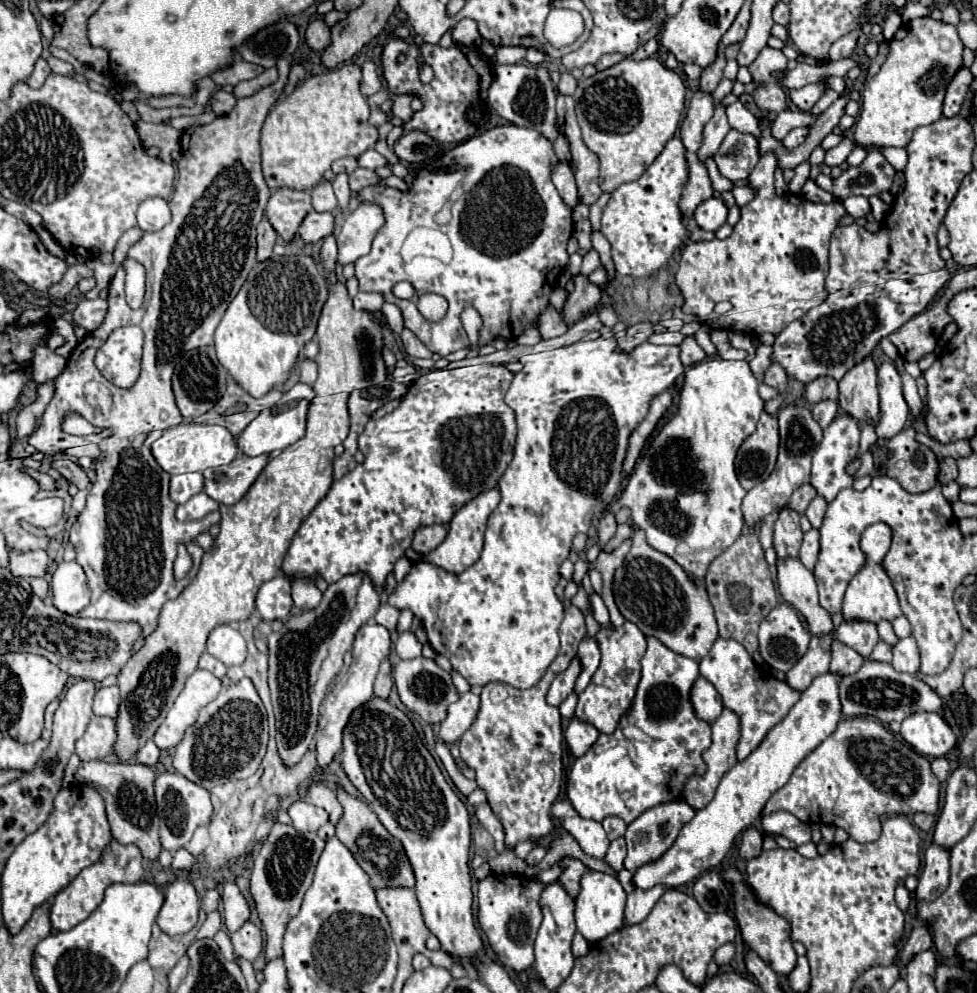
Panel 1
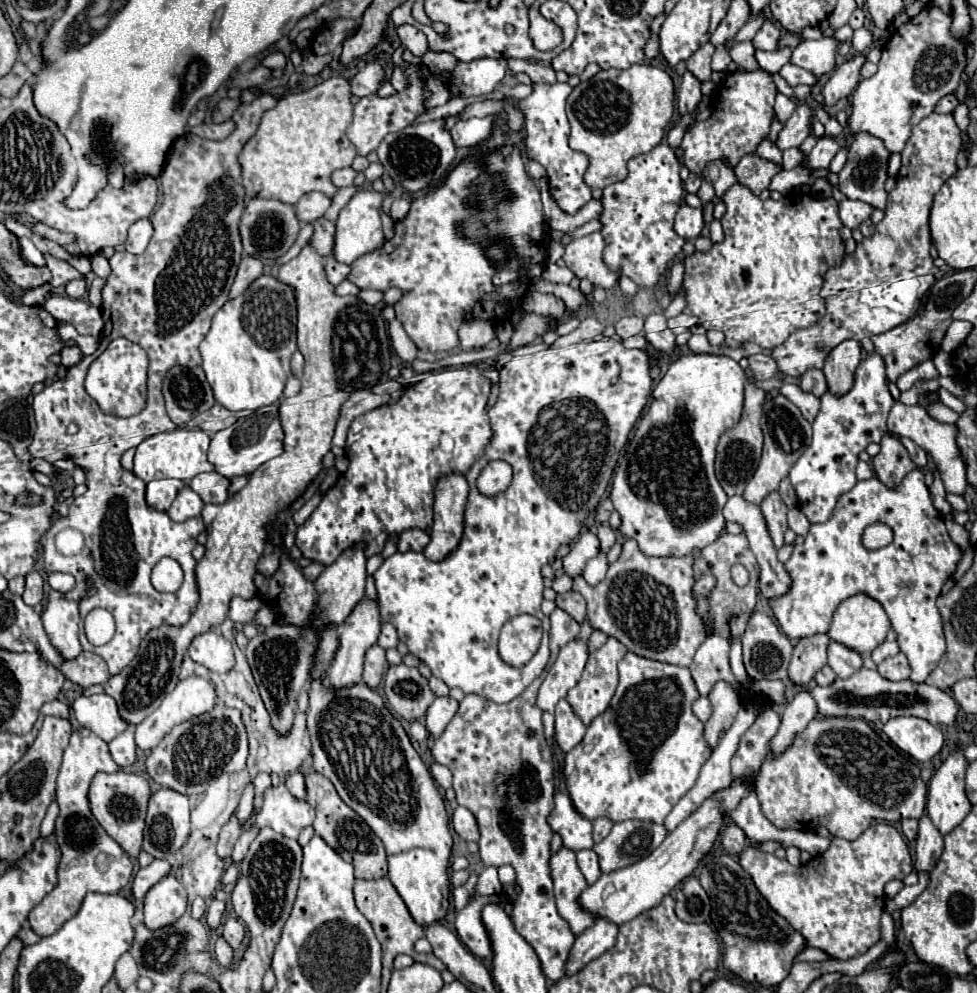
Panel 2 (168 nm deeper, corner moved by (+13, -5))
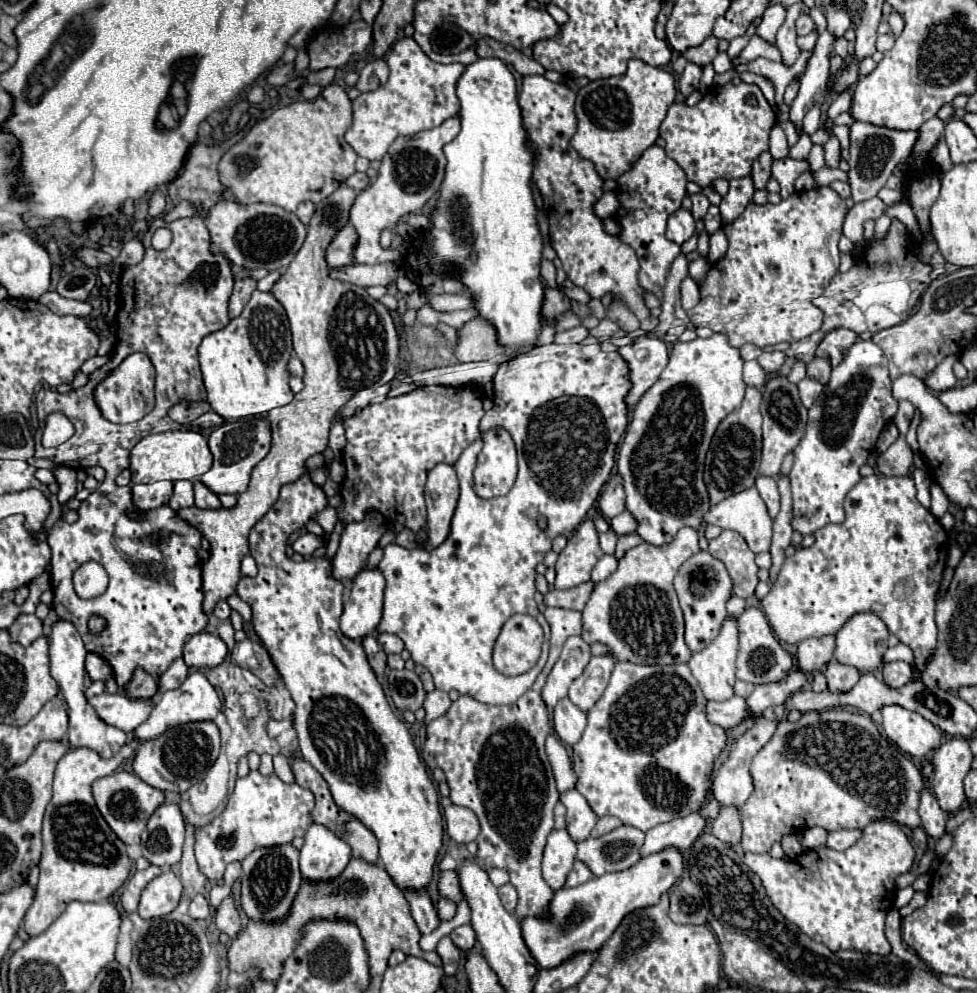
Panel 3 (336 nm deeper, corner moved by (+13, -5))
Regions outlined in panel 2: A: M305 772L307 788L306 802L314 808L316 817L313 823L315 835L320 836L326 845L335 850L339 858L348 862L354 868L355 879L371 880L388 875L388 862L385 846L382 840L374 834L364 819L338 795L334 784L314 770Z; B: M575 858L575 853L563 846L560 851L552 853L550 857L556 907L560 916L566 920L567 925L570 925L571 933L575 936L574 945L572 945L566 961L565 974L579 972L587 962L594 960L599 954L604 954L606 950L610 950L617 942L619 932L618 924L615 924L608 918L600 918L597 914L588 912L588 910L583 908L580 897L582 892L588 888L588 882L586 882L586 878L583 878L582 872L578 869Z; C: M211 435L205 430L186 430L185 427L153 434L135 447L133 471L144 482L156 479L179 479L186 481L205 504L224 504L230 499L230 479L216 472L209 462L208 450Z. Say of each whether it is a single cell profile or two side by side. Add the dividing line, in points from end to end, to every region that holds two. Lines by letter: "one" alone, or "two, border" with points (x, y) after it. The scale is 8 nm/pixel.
A: one
B: two, border (599, 917), (590, 927), (575, 937)
C: two, border (215, 469), (197, 473), (188, 483)

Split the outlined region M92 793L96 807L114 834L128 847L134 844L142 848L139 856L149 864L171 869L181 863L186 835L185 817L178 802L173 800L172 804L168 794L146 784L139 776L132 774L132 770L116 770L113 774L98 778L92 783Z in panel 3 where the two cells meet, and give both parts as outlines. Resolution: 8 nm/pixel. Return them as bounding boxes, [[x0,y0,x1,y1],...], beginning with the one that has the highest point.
[[92,770,169,847],[139,799,186,869]]

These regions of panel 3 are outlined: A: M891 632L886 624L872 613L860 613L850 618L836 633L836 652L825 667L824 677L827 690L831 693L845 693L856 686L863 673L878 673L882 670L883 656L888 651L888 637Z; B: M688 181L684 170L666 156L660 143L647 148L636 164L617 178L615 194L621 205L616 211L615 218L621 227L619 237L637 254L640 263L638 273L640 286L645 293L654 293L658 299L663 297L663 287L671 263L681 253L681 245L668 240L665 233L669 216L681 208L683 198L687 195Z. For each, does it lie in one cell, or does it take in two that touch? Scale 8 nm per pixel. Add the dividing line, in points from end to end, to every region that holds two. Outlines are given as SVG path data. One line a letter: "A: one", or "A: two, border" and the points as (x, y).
A: two, border (832, 659), (842, 664), (851, 665), (861, 674)
B: one

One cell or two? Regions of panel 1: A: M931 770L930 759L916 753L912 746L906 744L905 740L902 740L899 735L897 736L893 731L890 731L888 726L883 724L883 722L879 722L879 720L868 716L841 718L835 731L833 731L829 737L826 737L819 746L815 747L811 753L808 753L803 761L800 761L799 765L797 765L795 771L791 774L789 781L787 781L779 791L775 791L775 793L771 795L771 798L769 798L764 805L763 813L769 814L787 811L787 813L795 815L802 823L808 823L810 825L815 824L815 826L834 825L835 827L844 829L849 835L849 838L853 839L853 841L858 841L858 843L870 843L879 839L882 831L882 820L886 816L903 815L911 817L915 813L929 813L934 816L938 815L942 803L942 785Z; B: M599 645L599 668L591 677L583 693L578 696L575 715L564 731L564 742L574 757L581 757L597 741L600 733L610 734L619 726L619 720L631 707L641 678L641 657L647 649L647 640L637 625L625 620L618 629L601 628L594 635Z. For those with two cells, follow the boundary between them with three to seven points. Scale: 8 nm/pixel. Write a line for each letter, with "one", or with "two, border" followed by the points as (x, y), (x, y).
A: one
B: two, border (574, 717), (576, 716), (590, 722), (600, 732)

